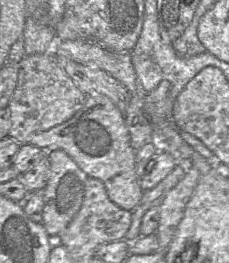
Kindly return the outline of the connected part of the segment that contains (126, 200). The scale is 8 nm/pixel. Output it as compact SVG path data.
M86 95L84 106L69 120L34 134L28 144L44 151L61 149L89 176L101 180L110 200L132 212L141 201L143 190L136 172L136 150L131 146L125 116L105 95Z

